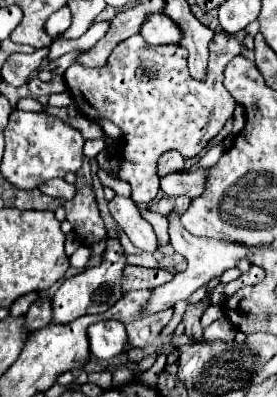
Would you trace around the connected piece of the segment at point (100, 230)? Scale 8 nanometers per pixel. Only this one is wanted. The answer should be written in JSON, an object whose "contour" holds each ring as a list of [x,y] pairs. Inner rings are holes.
{"contour":[[[77,189],[73,201],[61,203],[67,211],[67,219],[73,223],[77,237],[83,243],[97,243],[107,239],[107,227],[99,215],[95,195],[91,189]]]}

